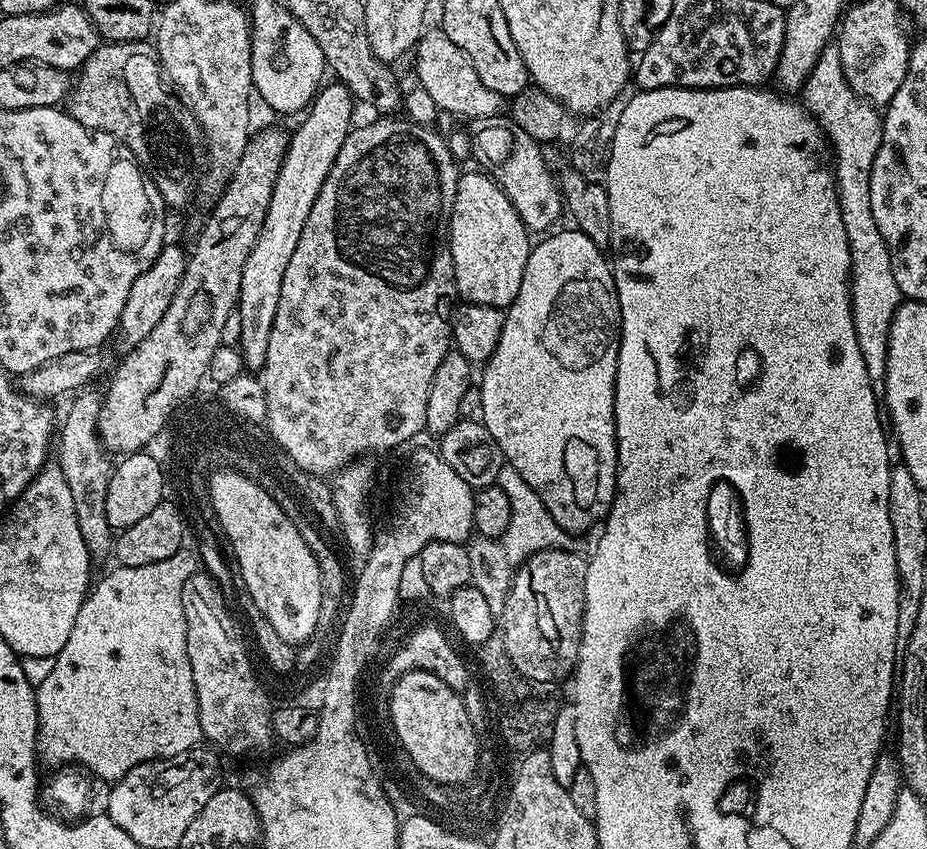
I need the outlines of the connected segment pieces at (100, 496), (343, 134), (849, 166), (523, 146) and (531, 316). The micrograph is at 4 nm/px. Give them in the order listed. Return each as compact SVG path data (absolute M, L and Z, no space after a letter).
M81 391L75 395L68 413L64 416L64 425L59 425L60 457L58 463L66 478L66 486L70 486L70 498L74 498L74 510L78 518L78 530L82 530L82 538L88 547L88 555L99 558L113 551L114 530L108 525L106 518L106 490L112 477L113 461L100 442L100 434L96 431L98 414L102 403L101 393Z
M325 83L317 91L300 129L291 133L282 170L278 170L278 182L274 182L274 190L270 194L270 206L266 210L262 230L258 230L258 242L254 242L254 250L250 250L246 266L242 266L238 347L240 357L244 359L244 368L248 370L260 370L264 367L266 346L270 346L270 330L274 326L274 314L278 314L278 294L282 294L282 274L286 274L286 265L290 262L290 254L294 254L298 246L298 238L302 238L302 226L306 226L306 218L310 218L310 206L314 206L314 198L318 198L338 158L338 150L342 150L342 142L346 142L348 133L354 127L352 93L345 84L331 83Z
M835 46L822 50L818 62L814 62L814 70L806 78L802 89L802 103L808 109L812 119L820 125L830 145L834 157L834 175L836 193L840 195L842 210L842 226L846 226L846 238L850 246L852 274L850 287L852 290L852 317L854 330L858 338L858 350L862 350L862 362L866 362L866 370L873 382L883 381L888 357L888 335L896 308L902 303L898 290L898 282L894 282L894 266L890 266L890 250L886 246L886 238L882 238L878 230L878 222L874 222L874 210L870 210L870 170L874 166L874 158L878 154L878 146L882 143L884 122L881 113L873 105L866 103L846 82L846 74L842 74L842 58Z
M504 114L478 116L469 124L472 124L468 128L468 136L472 139L472 156L481 164L477 165L487 170L500 189L508 195L529 233L547 233L553 227L551 224L559 218L560 212L565 211L565 207L557 177L544 161L544 152L540 149L543 147L537 140L530 138L530 134L511 123Z
M579 230L572 232L556 232L545 235L541 244L537 243L526 262L526 274L522 276L522 286L518 289L518 298L504 313L504 325L498 338L497 348L483 365L484 382L481 390L481 408L479 415L494 434L494 442L502 450L506 464L522 476L523 481L534 490L545 503L546 510L558 526L573 533L584 532L601 523L612 508L612 500L616 497L616 371L618 370L618 354L620 353L620 307L616 297L616 283L612 277L612 265L607 255L603 256L601 245L590 242L586 234Z

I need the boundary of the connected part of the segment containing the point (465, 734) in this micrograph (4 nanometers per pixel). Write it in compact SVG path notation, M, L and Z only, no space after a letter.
M408 672L397 680L387 699L387 708L391 712L392 725L395 728L395 739L416 764L417 769L429 781L437 785L441 780L464 780L466 773L477 766L478 761L478 728L469 721L470 708L460 704L461 697L445 688L442 678L429 672Z

